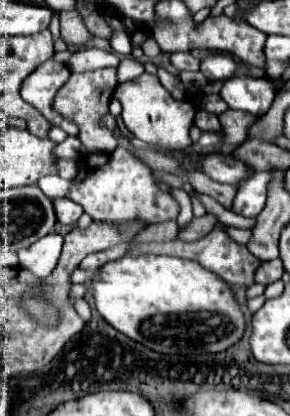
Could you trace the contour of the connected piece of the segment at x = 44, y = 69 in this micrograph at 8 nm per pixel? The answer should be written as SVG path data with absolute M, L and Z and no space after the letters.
M46 60L42 66L38 66L24 82L20 88L22 98L32 104L50 124L62 128L66 134L70 136L78 136L78 124L64 118L62 114L58 114L52 106L54 96L58 92L58 88L63 86L68 78L70 78L70 70L66 68L66 64L58 64L52 60Z

